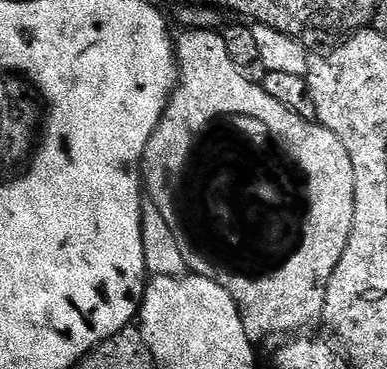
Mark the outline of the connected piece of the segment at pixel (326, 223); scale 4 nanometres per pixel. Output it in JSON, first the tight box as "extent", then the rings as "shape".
{"extent":[141,28,355,346],"shape":[[[188,28],[180,31],[177,39],[174,41],[175,46],[175,64],[179,67],[179,79],[175,81],[175,88],[171,92],[171,97],[167,99],[165,110],[161,114],[161,118],[157,122],[157,130],[153,130],[153,134],[149,138],[149,146],[145,146],[145,154],[143,155],[143,163],[141,165],[141,184],[145,189],[145,196],[148,201],[156,204],[157,209],[161,210],[162,217],[169,223],[169,229],[179,247],[179,251],[191,259],[189,268],[196,276],[204,276],[210,280],[217,282],[217,286],[221,286],[224,290],[229,290],[229,294],[233,298],[233,302],[239,307],[241,314],[241,322],[245,326],[245,334],[249,334],[251,343],[259,346],[262,340],[267,340],[270,336],[279,336],[282,332],[291,332],[287,334],[299,334],[310,324],[320,323],[323,320],[323,311],[325,310],[325,294],[329,286],[329,278],[333,278],[333,270],[337,270],[337,262],[341,262],[341,254],[345,254],[345,246],[349,246],[349,234],[353,234],[353,214],[355,213],[355,179],[353,178],[353,162],[349,158],[349,150],[345,150],[345,145],[341,143],[341,138],[337,138],[337,134],[333,134],[333,130],[329,130],[321,123],[315,120],[306,120],[297,114],[293,114],[293,110],[289,110],[285,106],[281,106],[281,102],[277,102],[274,98],[269,98],[269,94],[265,94],[262,84],[254,84],[249,82],[249,78],[245,78],[245,74],[241,74],[241,70],[237,70],[237,66],[233,66],[233,61],[229,58],[229,49],[225,46],[225,38],[218,31],[209,28]]]}

